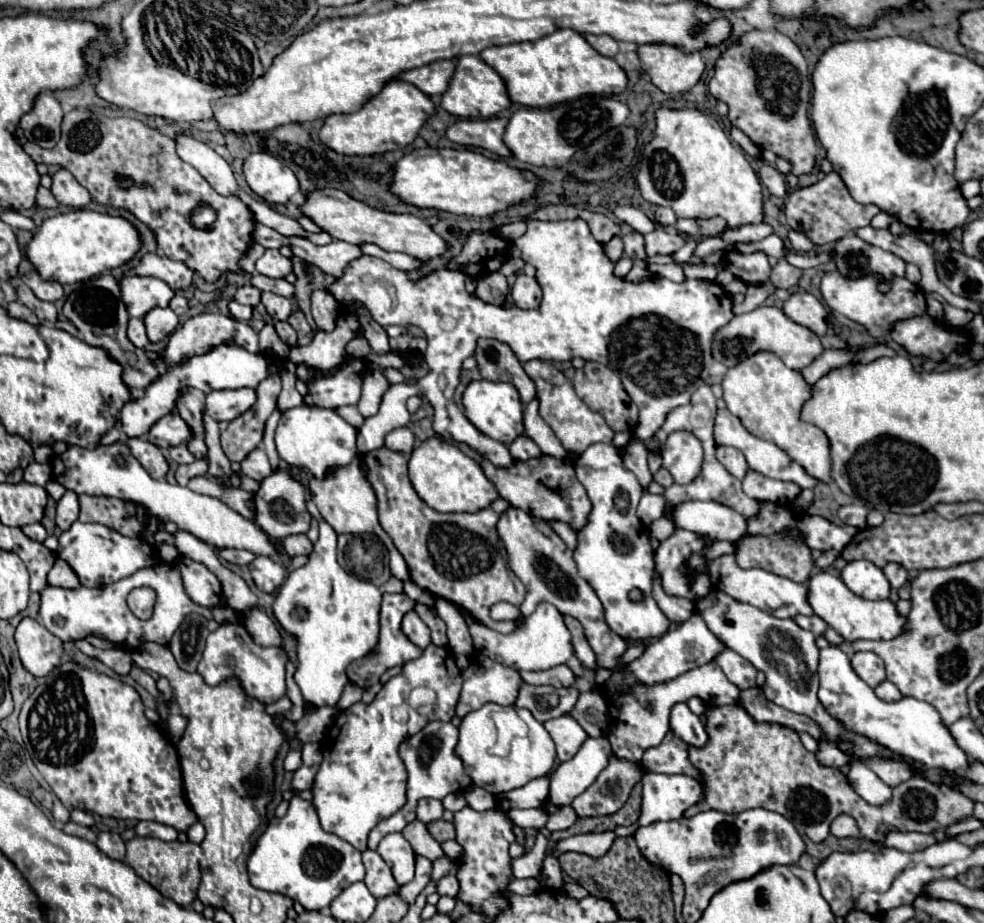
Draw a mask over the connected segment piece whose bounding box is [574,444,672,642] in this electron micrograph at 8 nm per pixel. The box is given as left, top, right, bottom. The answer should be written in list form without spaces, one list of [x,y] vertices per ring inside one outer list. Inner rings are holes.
[[[592,444],[586,448],[574,460],[574,470],[592,500],[590,520],[586,528],[578,532],[578,548],[574,552],[578,574],[600,598],[606,624],[614,634],[634,642],[660,638],[668,632],[672,622],[662,614],[652,598],[654,550],[650,548],[648,530],[636,516],[636,506],[644,494],[644,488],[638,484],[634,472],[626,470],[622,452],[612,444]],[[632,588],[640,588],[644,592],[642,602],[628,600],[628,592]]]

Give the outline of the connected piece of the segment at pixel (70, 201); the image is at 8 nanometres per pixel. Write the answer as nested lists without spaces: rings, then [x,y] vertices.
[[[60,168],[54,176],[52,176],[52,186],[50,186],[54,198],[60,202],[60,204],[66,204],[66,206],[74,206],[74,208],[80,208],[80,204],[88,204],[90,200],[90,194],[84,186],[80,186],[76,182],[76,178]]]

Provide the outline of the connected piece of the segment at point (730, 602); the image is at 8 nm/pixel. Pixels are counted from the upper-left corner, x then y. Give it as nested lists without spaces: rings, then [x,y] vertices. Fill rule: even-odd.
[[[712,590],[708,596],[696,600],[696,614],[706,622],[708,630],[720,638],[728,648],[732,648],[734,652],[738,652],[742,658],[746,658],[756,670],[764,672],[766,674],[766,682],[762,686],[766,698],[770,702],[776,702],[778,706],[786,708],[786,710],[792,710],[796,714],[806,714],[810,716],[812,720],[816,720],[820,726],[824,726],[824,734],[828,734],[828,738],[824,738],[824,742],[818,742],[818,752],[816,752],[816,758],[820,764],[824,766],[836,766],[836,768],[844,768],[846,764],[852,762],[852,758],[848,758],[848,754],[840,754],[840,750],[836,750],[836,746],[832,746],[832,738],[840,738],[840,734],[844,734],[844,738],[852,738],[852,742],[856,742],[856,754],[864,754],[864,758],[874,758],[874,756],[886,756],[886,758],[898,758],[896,754],[892,754],[890,750],[884,750],[880,748],[878,744],[870,742],[868,738],[860,736],[860,734],[852,734],[850,730],[846,730],[844,726],[840,726],[840,722],[836,722],[836,718],[832,718],[818,702],[816,698],[816,690],[818,690],[818,646],[816,646],[816,636],[808,630],[802,630],[792,618],[776,618],[768,612],[762,612],[750,604],[744,604],[744,602],[736,602],[734,598],[730,598],[728,594],[724,592],[718,592],[718,590]],[[774,636],[782,636],[782,640],[786,640],[786,644],[790,644],[792,648],[784,648],[784,644],[780,642],[772,642]]]

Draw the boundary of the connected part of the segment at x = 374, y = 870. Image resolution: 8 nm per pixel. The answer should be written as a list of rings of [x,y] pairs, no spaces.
[[[366,850],[366,852],[362,852],[362,860],[366,866],[364,884],[368,886],[368,890],[372,892],[374,898],[384,898],[384,896],[396,894],[400,890],[400,886],[396,886],[396,880],[392,878],[388,864],[380,858],[378,852]]]

